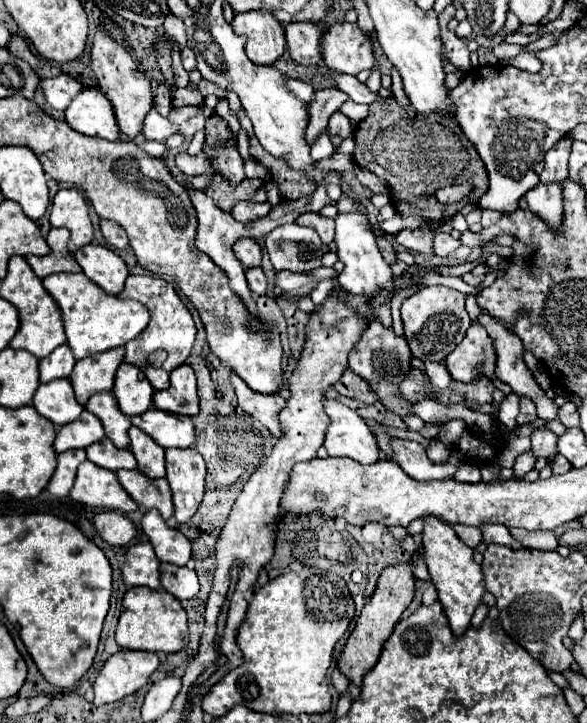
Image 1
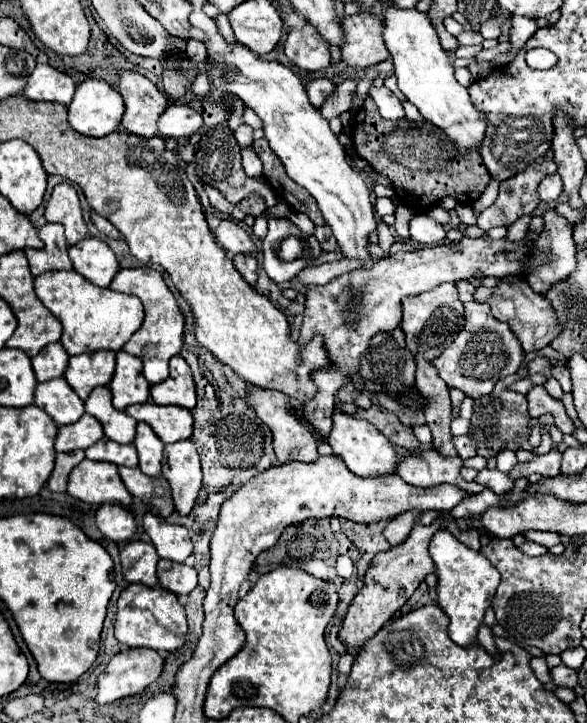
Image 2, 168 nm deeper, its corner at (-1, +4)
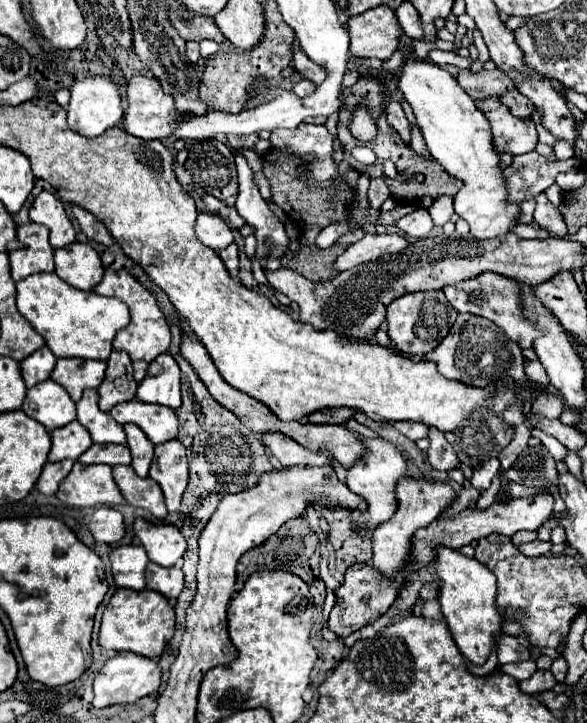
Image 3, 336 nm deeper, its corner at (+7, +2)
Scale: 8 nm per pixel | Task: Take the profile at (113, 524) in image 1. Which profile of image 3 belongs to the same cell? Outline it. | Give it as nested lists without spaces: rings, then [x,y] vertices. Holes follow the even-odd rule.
[[[112,507],[96,509],[88,529],[90,529],[90,533],[94,535],[96,541],[102,541],[102,543],[108,543],[108,545],[118,543],[126,533],[122,513],[112,509]]]

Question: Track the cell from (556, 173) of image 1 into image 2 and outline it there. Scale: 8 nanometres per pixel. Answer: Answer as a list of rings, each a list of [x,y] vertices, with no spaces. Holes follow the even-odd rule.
[[[558,173],[546,175],[546,179],[542,179],[542,183],[538,185],[538,193],[540,193],[540,199],[544,203],[556,201],[558,195],[562,193],[562,179],[560,179],[560,175]]]

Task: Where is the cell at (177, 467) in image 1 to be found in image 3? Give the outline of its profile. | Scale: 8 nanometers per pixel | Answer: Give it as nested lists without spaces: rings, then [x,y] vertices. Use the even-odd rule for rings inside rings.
[[[178,439],[160,443],[154,447],[150,477],[162,487],[168,511],[170,513],[178,511],[180,501],[182,501],[182,493],[188,485],[186,449]]]

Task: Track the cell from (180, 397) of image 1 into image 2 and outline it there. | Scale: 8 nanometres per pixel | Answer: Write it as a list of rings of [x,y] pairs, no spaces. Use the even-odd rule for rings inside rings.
[[[180,355],[170,359],[170,377],[158,385],[152,385],[150,397],[158,405],[178,405],[186,409],[192,409],[196,405],[192,371]]]

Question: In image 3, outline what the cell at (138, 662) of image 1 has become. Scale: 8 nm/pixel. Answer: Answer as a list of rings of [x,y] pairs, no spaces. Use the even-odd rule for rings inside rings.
[[[118,653],[106,661],[94,679],[94,707],[108,707],[116,703],[136,703],[138,699],[152,695],[160,687],[160,667],[156,661],[136,653]]]

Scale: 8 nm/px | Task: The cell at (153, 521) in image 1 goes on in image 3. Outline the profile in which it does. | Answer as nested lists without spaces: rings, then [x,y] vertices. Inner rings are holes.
[[[146,519],[134,521],[134,533],[144,545],[148,559],[162,567],[172,567],[186,551],[186,539],[178,531],[178,527],[170,523],[154,525]]]

